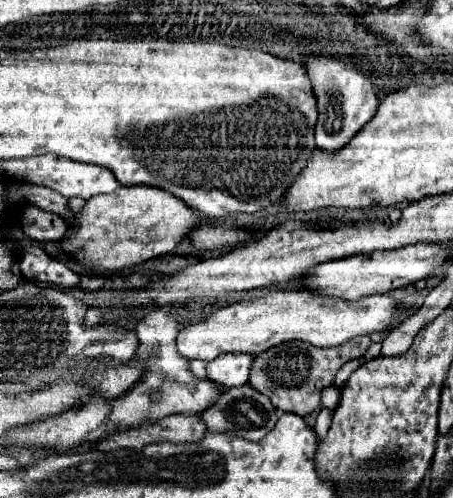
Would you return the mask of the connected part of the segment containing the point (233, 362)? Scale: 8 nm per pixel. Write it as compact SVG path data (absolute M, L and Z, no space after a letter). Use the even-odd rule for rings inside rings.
M243 353L221 355L207 363L207 379L225 389L245 385L249 379L251 361L253 361L253 355L243 355Z

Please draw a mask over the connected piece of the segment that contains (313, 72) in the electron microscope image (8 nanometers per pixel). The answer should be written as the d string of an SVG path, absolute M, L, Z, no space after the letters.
M305 55L303 69L309 75L319 111L315 125L315 143L323 151L337 151L345 143L349 143L357 135L357 131L375 115L379 105L375 87L359 69L345 65L333 55Z

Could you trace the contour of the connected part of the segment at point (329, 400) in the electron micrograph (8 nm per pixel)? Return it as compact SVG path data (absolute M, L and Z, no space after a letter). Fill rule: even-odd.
M329 387L325 389L323 393L323 407L331 407L335 409L339 405L339 399L341 399L341 391L337 387Z

